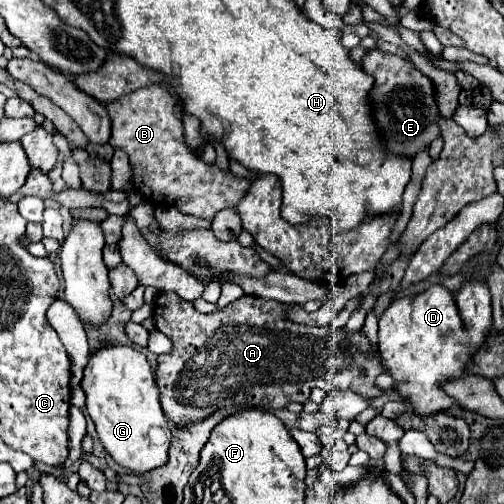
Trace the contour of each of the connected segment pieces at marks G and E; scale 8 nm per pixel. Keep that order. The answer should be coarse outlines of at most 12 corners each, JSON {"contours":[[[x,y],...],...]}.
{"contours":[[[104,347],[82,389],[98,439],[134,473],[170,427],[140,351]],[[370,49],[370,101],[384,143],[414,157],[440,135],[430,79]]]}

